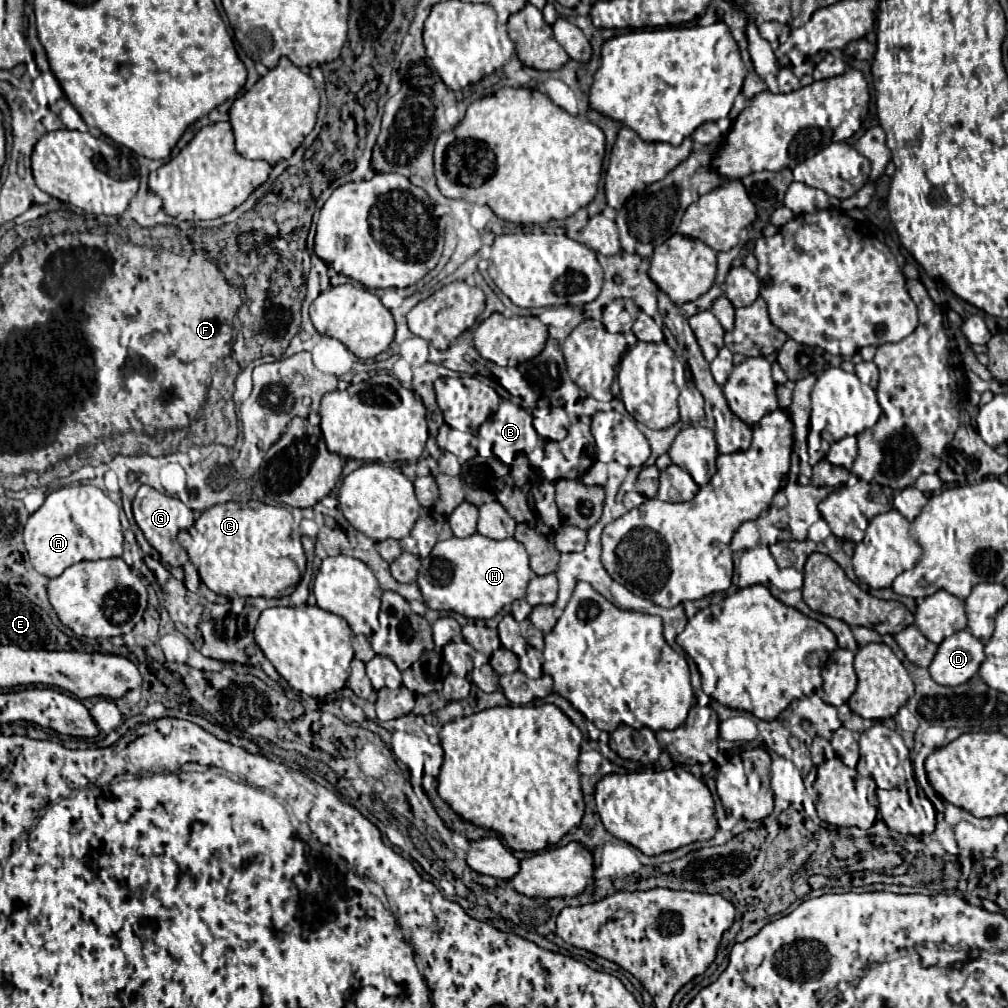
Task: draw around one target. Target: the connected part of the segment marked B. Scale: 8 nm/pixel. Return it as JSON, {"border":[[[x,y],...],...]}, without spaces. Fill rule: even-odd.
{"border":[[[501,401],[497,413],[494,413],[481,425],[476,434],[476,441],[473,441],[477,455],[488,458],[488,445],[492,445],[492,452],[495,457],[499,457],[506,465],[511,465],[516,455],[519,453],[529,453],[539,442],[539,435],[533,427],[533,416],[529,411],[513,405],[511,401]]]}

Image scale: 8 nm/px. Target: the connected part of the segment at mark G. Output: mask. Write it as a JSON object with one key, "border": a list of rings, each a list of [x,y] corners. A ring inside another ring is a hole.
{"border":[[[141,485],[135,499],[133,499],[133,515],[135,515],[135,521],[139,525],[139,529],[143,531],[145,539],[149,541],[149,545],[161,555],[161,559],[171,565],[171,567],[181,567],[183,563],[187,563],[187,553],[185,549],[177,543],[177,533],[185,527],[191,527],[193,525],[193,511],[181,503],[179,499],[175,497],[167,497],[163,493],[159,493],[157,489],[153,487],[147,487],[147,485]]]}

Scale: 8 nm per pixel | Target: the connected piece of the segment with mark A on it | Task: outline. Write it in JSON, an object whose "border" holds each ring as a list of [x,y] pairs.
{"border":[[[95,485],[55,489],[29,517],[23,531],[23,541],[33,569],[49,579],[59,577],[69,565],[79,561],[121,557],[123,531],[119,523],[119,507]]]}

